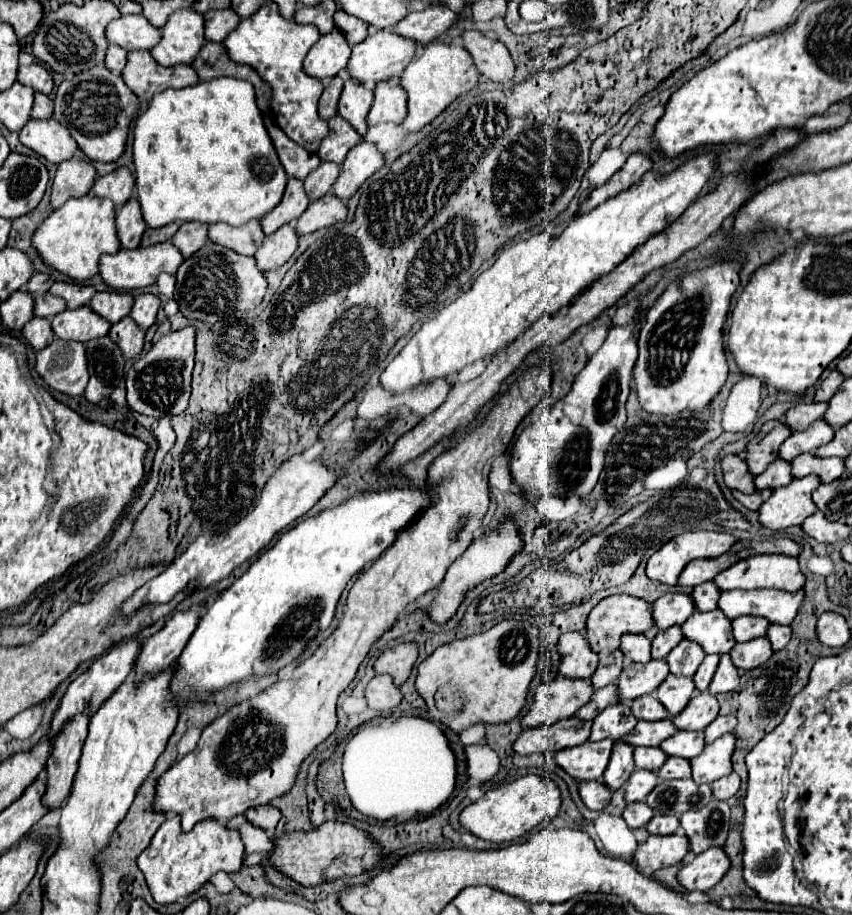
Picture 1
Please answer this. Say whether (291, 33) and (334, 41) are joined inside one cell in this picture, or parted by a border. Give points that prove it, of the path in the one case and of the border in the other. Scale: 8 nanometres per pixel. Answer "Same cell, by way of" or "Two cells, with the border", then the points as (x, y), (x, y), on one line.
Two cells, with the border (320, 35), (320, 38), (309, 50), (303, 62), (303, 68), (309, 76), (325, 82)

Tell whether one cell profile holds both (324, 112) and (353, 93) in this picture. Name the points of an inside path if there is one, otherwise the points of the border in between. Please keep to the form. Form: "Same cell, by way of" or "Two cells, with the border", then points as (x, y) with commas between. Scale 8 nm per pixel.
Two cells, with the border (338, 115), (337, 108), (339, 98), (341, 97), (341, 92), (344, 88), (344, 78)

